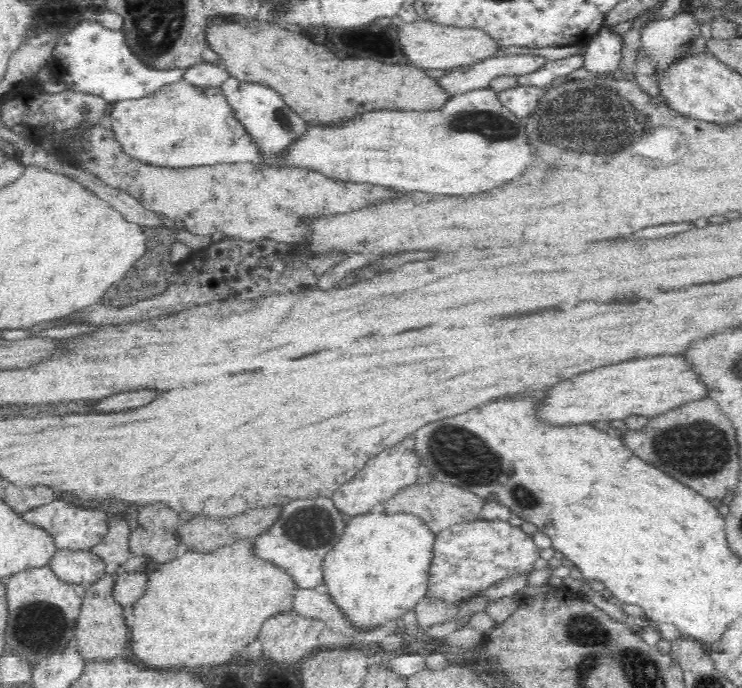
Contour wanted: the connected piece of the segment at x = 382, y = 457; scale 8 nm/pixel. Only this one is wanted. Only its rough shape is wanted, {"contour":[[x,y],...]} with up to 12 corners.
{"contour":[[398,444],[331,497],[366,514],[418,482],[420,458]]}

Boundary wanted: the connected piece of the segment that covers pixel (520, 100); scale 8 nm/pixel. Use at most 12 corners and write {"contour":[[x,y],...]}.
{"contour":[[518,85],[498,98],[524,120],[538,106],[543,88]]}

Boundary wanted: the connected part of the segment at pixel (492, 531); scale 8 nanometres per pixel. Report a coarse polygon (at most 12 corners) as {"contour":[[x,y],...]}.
{"contour":[[508,521],[449,526],[427,596],[464,606],[530,574],[532,535]]}

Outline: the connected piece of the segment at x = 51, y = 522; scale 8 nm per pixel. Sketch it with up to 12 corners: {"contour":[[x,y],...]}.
{"contour":[[54,500],[23,512],[57,549],[91,549],[109,531],[106,512]]}

